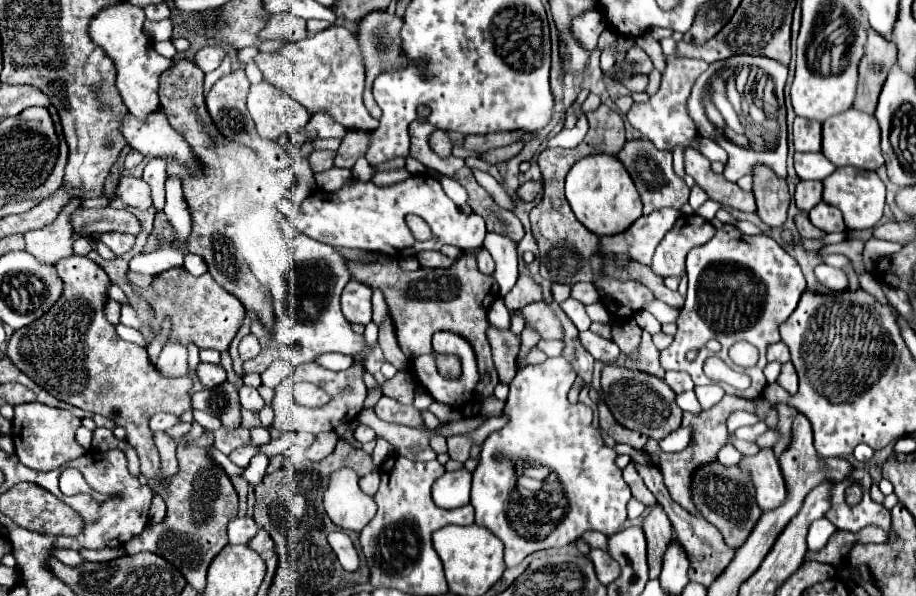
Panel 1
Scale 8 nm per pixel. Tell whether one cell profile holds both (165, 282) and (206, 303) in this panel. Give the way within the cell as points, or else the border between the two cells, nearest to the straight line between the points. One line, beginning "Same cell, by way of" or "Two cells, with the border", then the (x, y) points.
Same cell, by way of (185, 295)

